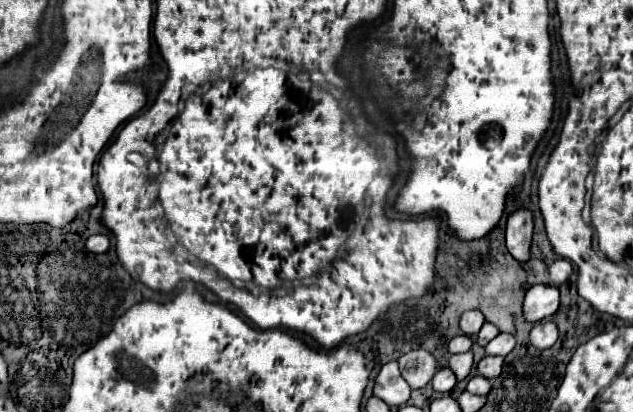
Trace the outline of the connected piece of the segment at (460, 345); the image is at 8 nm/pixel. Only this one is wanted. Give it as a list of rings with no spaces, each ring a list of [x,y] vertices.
[[[458,335],[458,337],[450,339],[450,343],[448,343],[448,351],[450,353],[464,353],[470,347],[472,347],[472,339],[468,335]]]

